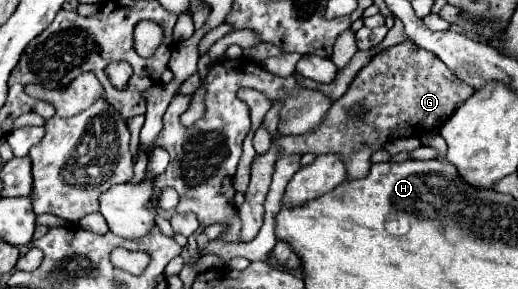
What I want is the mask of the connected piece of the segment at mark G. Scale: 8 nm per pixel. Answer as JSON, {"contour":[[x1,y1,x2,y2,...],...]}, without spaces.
{"contour":[[404,40,376,54,370,64,356,74,348,92,330,106,316,130,278,138,276,146,280,156,344,152,346,178,364,178,372,166,370,156,380,150,384,142,398,136,422,136,428,130,438,128,458,104,472,96,472,92,474,88,458,80,436,54]]}

